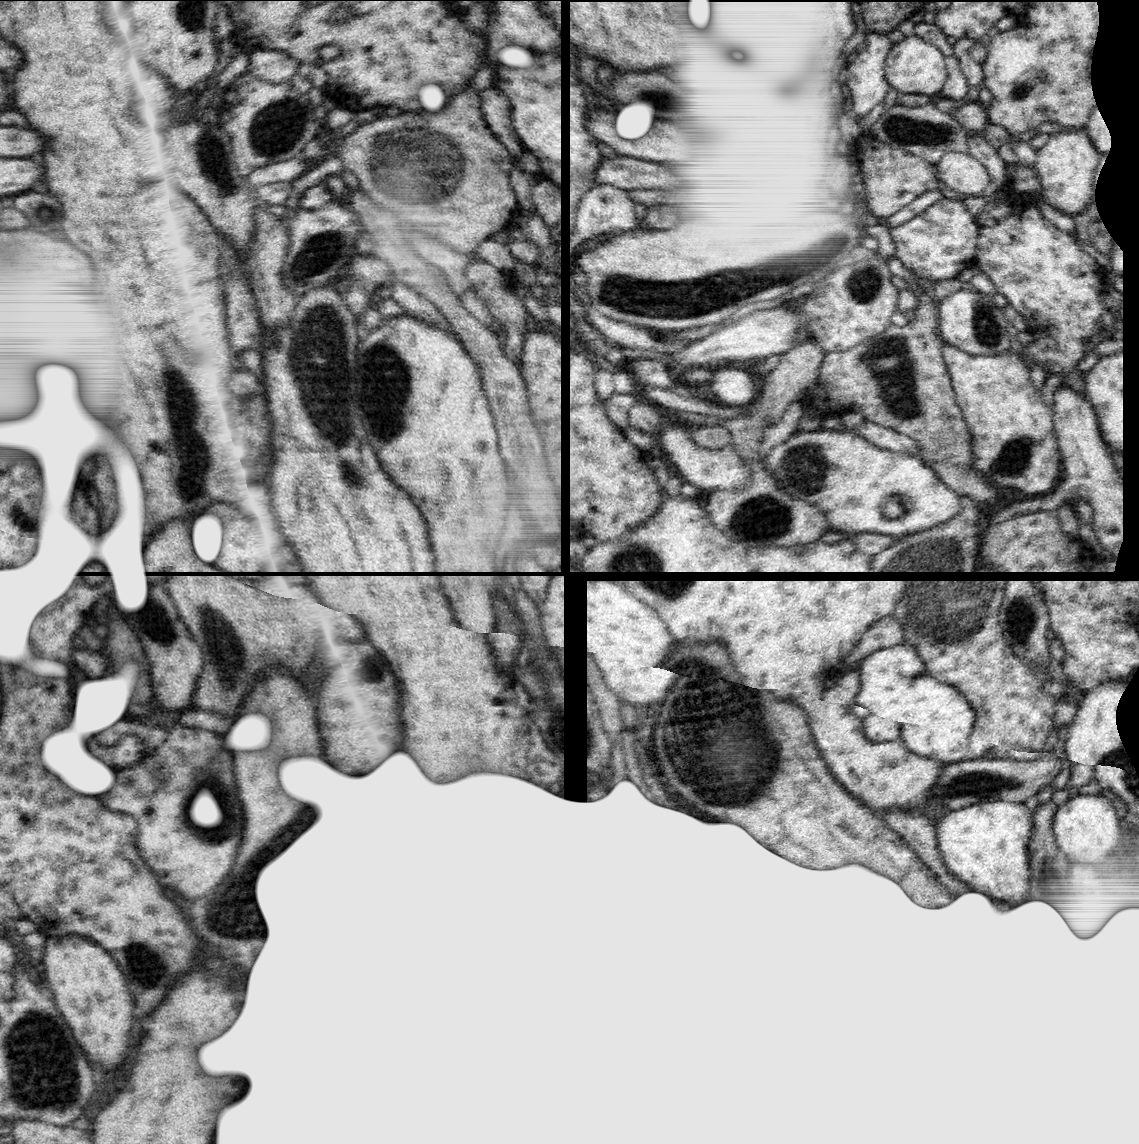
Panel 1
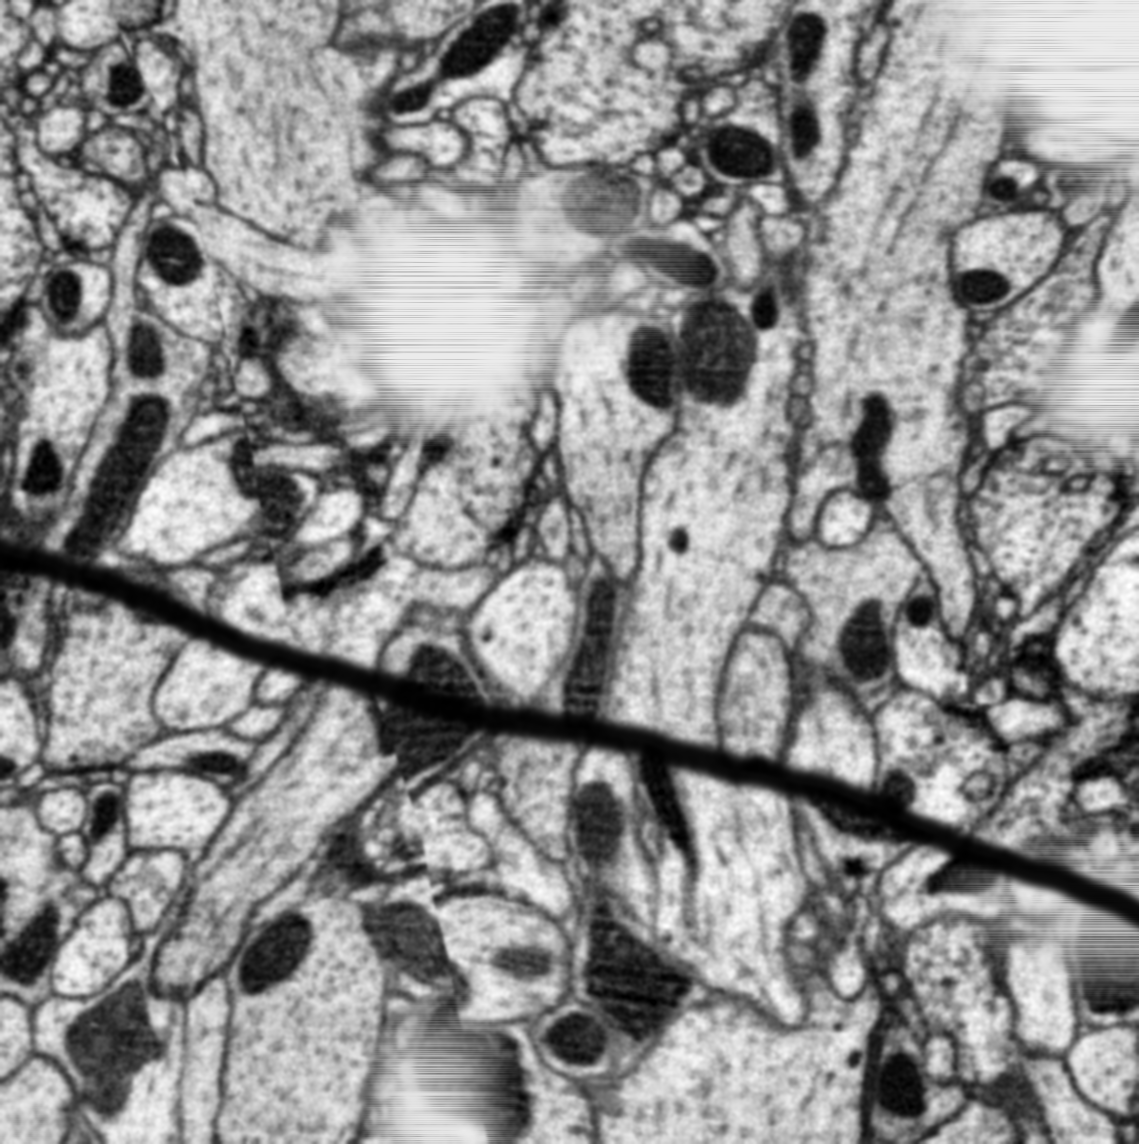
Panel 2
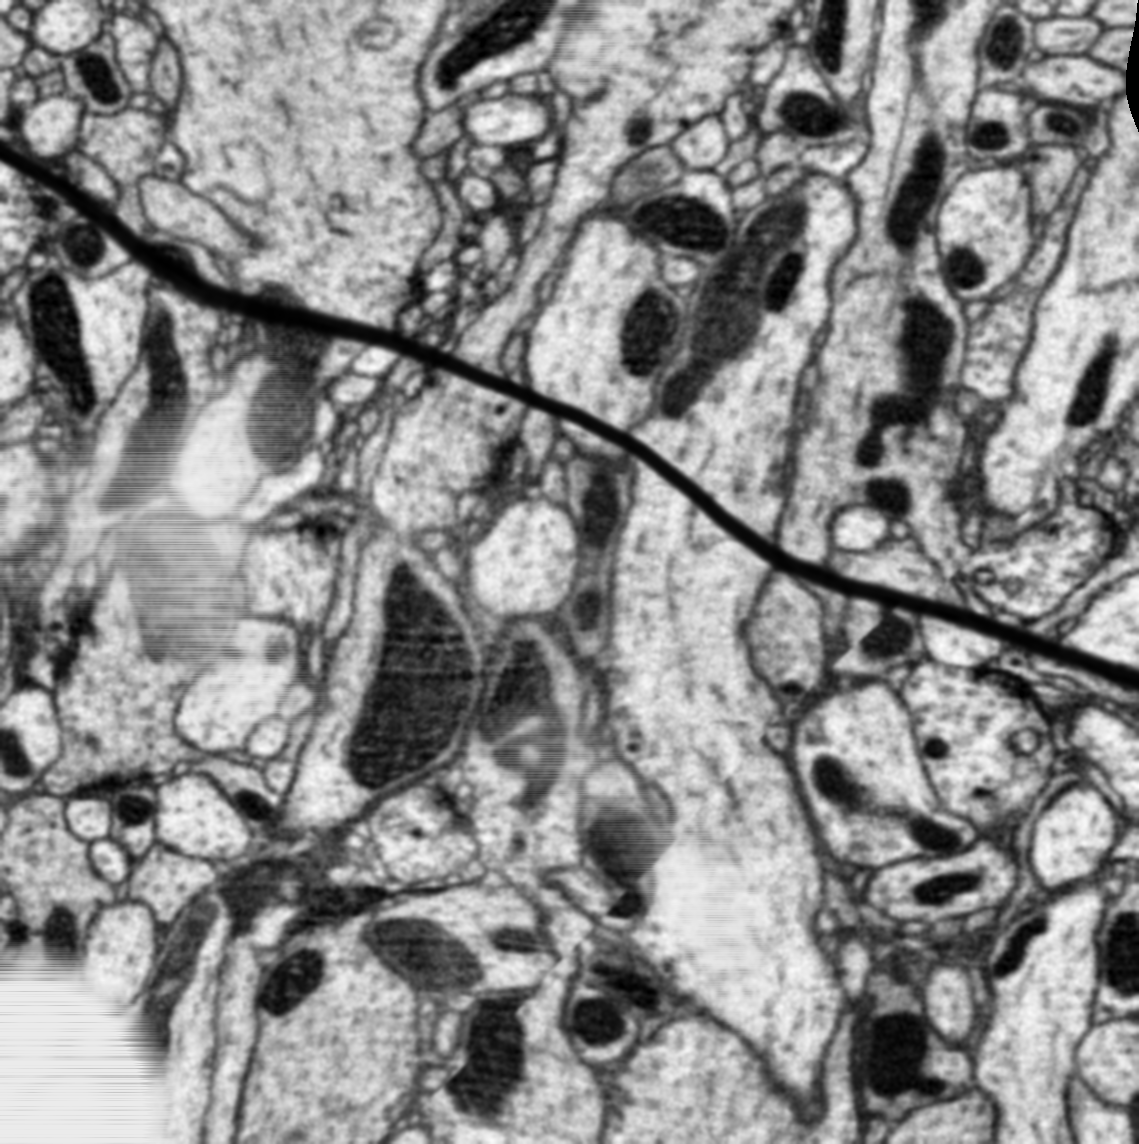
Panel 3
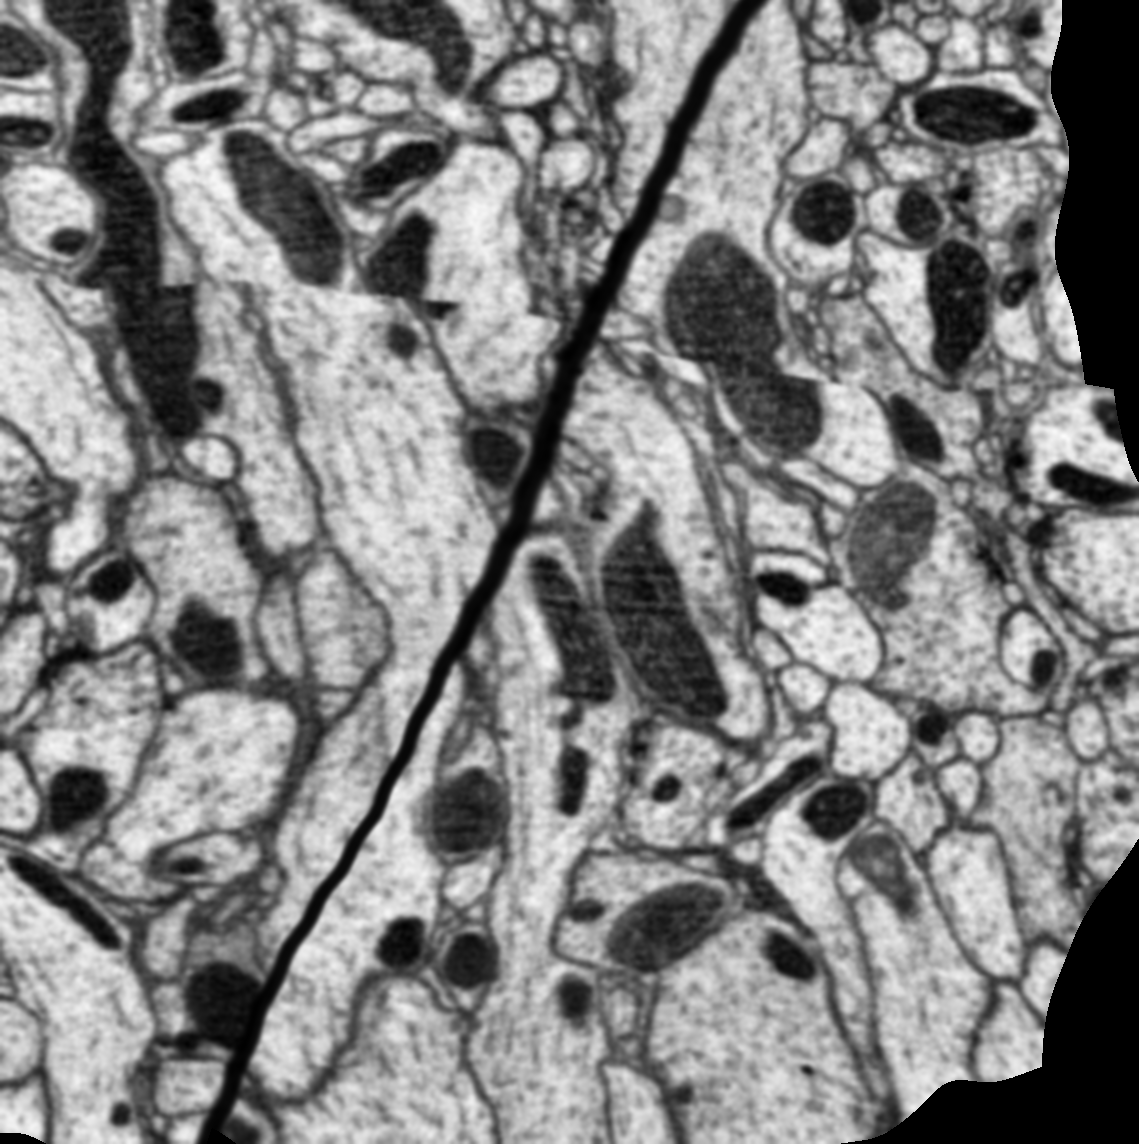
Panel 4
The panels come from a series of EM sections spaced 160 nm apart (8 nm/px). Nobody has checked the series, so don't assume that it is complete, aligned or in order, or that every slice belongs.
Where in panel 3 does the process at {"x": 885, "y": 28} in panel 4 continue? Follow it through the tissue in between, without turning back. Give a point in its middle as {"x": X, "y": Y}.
{"x": 51, "y": 126}

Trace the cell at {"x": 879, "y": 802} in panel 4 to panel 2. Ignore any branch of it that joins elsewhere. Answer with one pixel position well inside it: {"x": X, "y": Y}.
{"x": 148, "y": 880}

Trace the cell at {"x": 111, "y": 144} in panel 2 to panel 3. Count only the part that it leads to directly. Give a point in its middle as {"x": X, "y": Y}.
{"x": 96, "y": 185}

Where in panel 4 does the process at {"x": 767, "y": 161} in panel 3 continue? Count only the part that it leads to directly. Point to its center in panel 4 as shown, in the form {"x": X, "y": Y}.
{"x": 287, "y": 108}

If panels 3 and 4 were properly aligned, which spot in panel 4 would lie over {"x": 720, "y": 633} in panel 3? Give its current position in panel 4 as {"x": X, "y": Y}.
{"x": 399, "y": 611}

